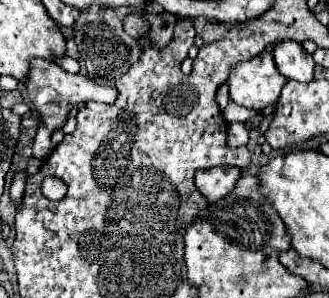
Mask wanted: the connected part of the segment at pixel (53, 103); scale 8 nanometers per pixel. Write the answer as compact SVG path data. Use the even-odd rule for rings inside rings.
M34 57L30 61L30 71L28 71L28 81L24 81L26 85L26 93L36 109L36 115L40 119L44 119L44 131L48 133L48 149L46 143L42 143L42 149L36 149L34 157L44 159L50 153L50 133L54 129L60 129L62 123L68 117L68 111L72 107L82 107L88 101L98 101L98 103L112 103L116 101L116 89L114 87L104 87L104 85L96 85L92 79L88 79L86 75L80 73L68 73L62 67L58 67L56 63L48 61L48 59L38 59Z

